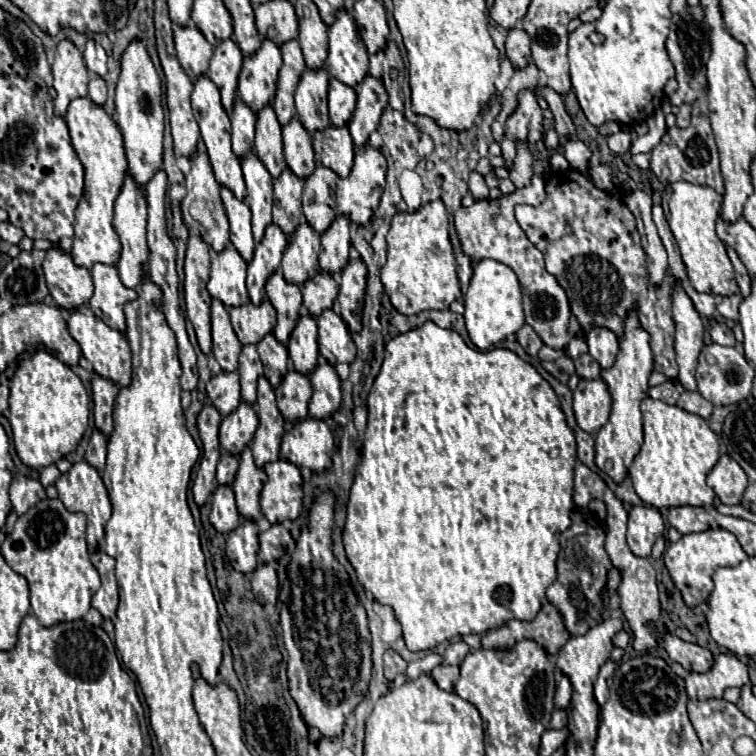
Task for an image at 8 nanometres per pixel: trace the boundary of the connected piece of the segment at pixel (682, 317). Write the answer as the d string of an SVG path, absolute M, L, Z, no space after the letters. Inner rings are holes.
M676 283L674 289L674 323L676 323L676 361L680 369L678 381L686 391L696 391L696 365L698 365L698 355L704 347L704 321L694 311L694 305L682 291L680 283Z

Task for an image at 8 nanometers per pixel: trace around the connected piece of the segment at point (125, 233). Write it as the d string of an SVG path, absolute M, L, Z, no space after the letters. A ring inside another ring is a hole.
M126 175L124 187L116 199L116 207L114 207L114 229L122 241L122 255L120 255L120 263L118 263L118 275L124 283L124 287L128 289L136 289L146 281L146 273L148 273L148 239L146 239L146 211L148 211L148 203L144 197L144 191L132 181L132 177Z

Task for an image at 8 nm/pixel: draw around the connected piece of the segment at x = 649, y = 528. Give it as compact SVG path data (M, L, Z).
M632 507L628 513L628 547L638 557L650 557L654 541L664 533L666 525L658 509Z

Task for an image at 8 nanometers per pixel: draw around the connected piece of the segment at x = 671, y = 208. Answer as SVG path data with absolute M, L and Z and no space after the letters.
M686 181L670 183L670 185L666 185L666 189L662 193L666 221L680 247L682 261L686 265L692 287L698 293L730 297L730 295L738 293L738 285L734 279L734 267L728 259L726 247L716 237L716 219L718 219L718 211L720 211L720 201L722 201L722 197L712 187L692 185Z

